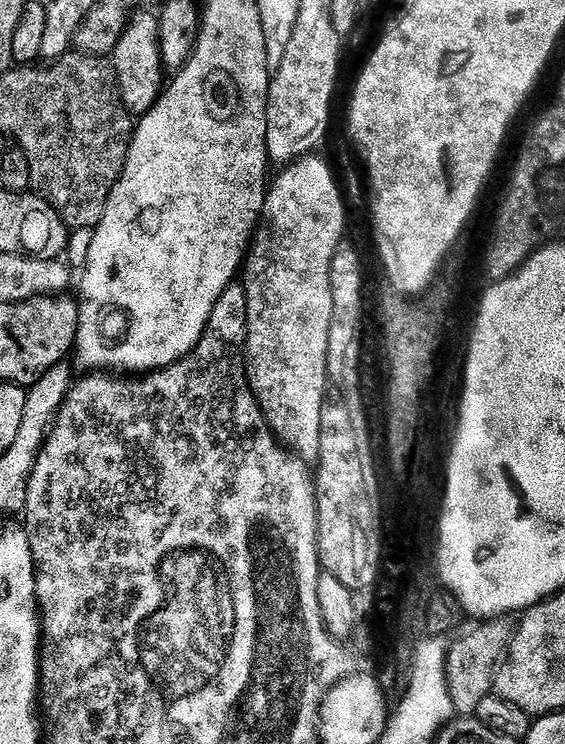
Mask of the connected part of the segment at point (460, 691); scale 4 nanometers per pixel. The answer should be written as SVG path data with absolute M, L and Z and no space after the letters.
M500 614L495 618L485 619L485 624L477 623L465 636L461 636L447 649L448 656L444 660L445 678L448 680L449 694L453 698L453 706L455 711L461 717L472 718L477 715L482 700L487 696L493 695L496 686L496 676L500 672L500 668L508 660L508 651L512 645L512 639L516 637L516 629L518 627L517 617L512 614Z

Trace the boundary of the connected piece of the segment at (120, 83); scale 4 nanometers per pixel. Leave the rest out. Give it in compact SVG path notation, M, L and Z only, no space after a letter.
M155 11L140 12L127 21L116 50L110 57L111 67L116 74L116 84L120 88L120 97L133 117L145 116L160 98L165 87L166 69L160 57L160 22Z

